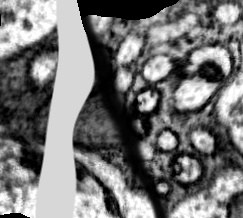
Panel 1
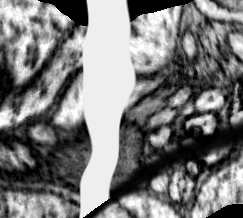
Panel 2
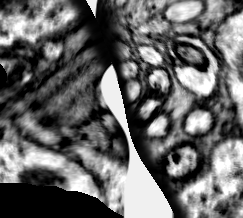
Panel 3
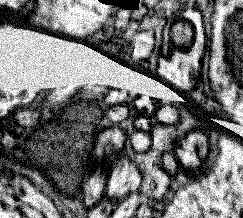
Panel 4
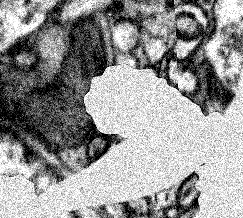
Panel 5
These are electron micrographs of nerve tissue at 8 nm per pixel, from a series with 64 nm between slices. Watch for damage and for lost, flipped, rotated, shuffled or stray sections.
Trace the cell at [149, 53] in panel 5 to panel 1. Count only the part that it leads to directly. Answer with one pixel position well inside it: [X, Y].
[156, 70]

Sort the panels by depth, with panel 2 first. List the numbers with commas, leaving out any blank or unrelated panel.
2, 4, 3, 5, 1

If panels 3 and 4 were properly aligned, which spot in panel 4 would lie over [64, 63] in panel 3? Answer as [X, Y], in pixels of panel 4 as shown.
[46, 121]

